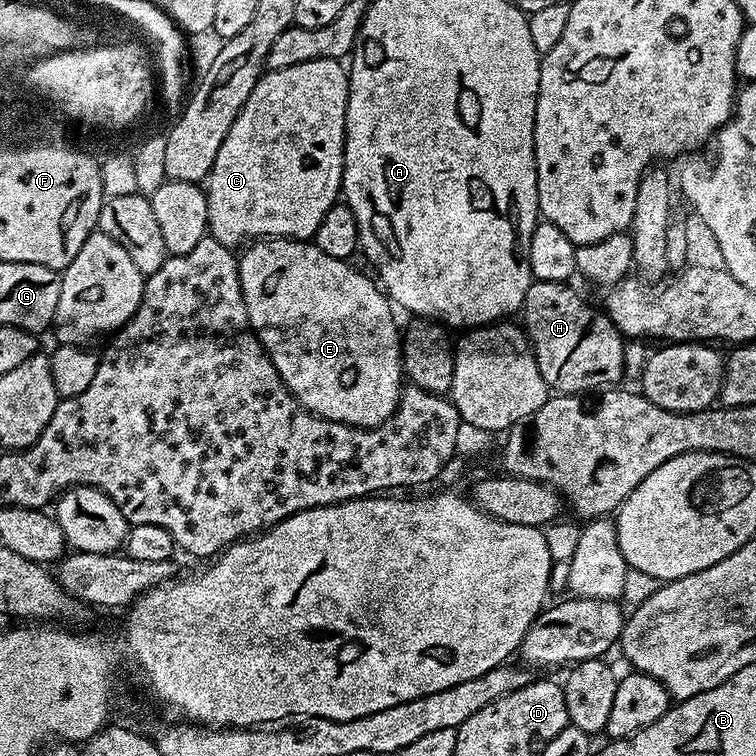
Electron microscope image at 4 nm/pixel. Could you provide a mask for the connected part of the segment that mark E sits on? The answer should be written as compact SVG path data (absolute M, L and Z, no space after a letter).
M260 238L249 243L244 250L244 253L242 251L239 253L238 263L240 266L240 289L246 302L248 321L252 331L260 339L261 346L268 353L268 357L272 359L272 365L278 370L282 382L292 391L292 397L305 410L316 416L349 424L355 428L377 428L382 422L386 422L386 418L390 418L398 406L405 375L400 357L402 328L399 323L396 325L396 320L392 317L393 305L382 291L381 285L371 275L369 275L370 277L363 276L358 269L351 268L353 265L349 261L330 258L330 254L322 254L322 250L318 250L318 246L314 242L283 238Z

